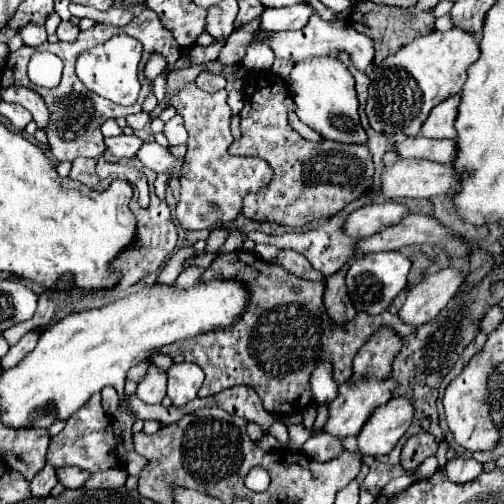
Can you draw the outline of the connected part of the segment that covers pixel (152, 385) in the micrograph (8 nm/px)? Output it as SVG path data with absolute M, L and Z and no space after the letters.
M153 365L147 371L147 377L139 383L137 387L137 395L143 403L161 403L165 397L165 389L167 389L167 375L157 371Z

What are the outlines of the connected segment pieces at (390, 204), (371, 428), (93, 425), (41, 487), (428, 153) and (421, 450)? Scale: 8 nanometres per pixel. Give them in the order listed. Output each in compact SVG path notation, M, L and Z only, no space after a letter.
M385 201L385 203L371 203L367 207L361 207L353 213L349 213L345 225L343 225L343 233L353 237L353 239L363 239L363 237L371 237L379 231L383 231L385 227L395 225L399 219L403 219L409 211L395 203L395 201Z
M407 395L393 397L387 405L379 407L361 429L359 451L371 457L391 453L399 439L409 429L415 415L415 407Z
M93 395L75 415L69 417L63 431L55 435L49 443L49 451L45 461L53 467L75 465L89 473L107 471L109 467L119 467L117 457L117 441L113 433L113 419L101 407L101 395Z
M43 467L43 471L39 471L35 475L35 479L31 481L31 497L33 499L45 499L51 495L51 489L57 485L57 477L55 477L55 469L53 467Z
M413 137L395 143L395 151L399 157L413 157L413 159L429 159L435 163L451 165L455 159L455 141L451 139L427 139L427 137Z
M419 433L417 437L409 439L409 443L403 447L403 453L401 453L401 465L407 469L407 471L415 471L427 457L435 455L437 453L437 441L433 435L429 433Z

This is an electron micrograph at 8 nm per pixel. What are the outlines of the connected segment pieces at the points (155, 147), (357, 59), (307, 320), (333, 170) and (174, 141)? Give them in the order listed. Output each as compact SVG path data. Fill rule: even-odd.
M143 143L141 145L141 151L137 151L137 159L153 169L155 173L161 173L161 171L167 171L167 169L173 169L175 173L181 175L181 167L183 167L183 161L175 159L167 147L161 147L159 143Z
M313 15L303 29L281 31L281 33L271 35L269 39L271 39L271 49L275 51L275 55L277 57L287 57L291 61L299 61L299 59L305 59L305 57L311 57L311 55L329 55L333 49L343 49L351 55L353 65L359 71L365 71L367 65L375 57L375 41L367 39L367 35L361 35L359 31L353 31L353 27L349 27L349 23L345 23L345 21L323 21L317 15Z
M237 249L233 253L219 253L211 267L199 277L199 281L209 279L235 279L245 283L249 301L241 317L233 327L209 331L209 335L197 335L197 339L181 339L181 343L171 343L169 347L161 347L161 351L153 351L153 357L163 353L175 363L197 363L205 373L199 397L217 395L235 385L247 385L257 391L263 407L273 415L299 413L313 403L309 375L319 361L331 361L335 381L345 383L351 375L353 357L379 327L391 327L401 338L415 331L413 326L403 323L389 311L375 317L359 311L347 327L337 327L323 309L323 281L301 279L287 273L277 263L259 259L253 251Z
M251 71L245 75L245 107L241 111L243 137L229 147L231 155L257 155L269 161L275 175L269 187L259 193L249 193L243 199L243 215L251 221L273 221L287 227L303 227L313 221L323 221L341 211L347 203L361 197L373 177L373 161L367 145L337 143L337 141L307 141L289 125L289 113L295 111L295 101L287 81L273 71Z
M175 115L171 121L167 121L165 129L163 129L163 135L167 137L169 147L173 147L173 145L185 145L187 143L187 131L183 127L183 119L179 115Z

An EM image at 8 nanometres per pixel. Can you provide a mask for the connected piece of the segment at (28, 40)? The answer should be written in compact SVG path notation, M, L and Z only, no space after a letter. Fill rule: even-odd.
M25 25L21 31L21 37L23 37L23 43L25 45L31 45L31 47L37 47L37 45L41 45L41 43L45 43L47 41L47 31L45 31L45 27L41 27L41 25Z

